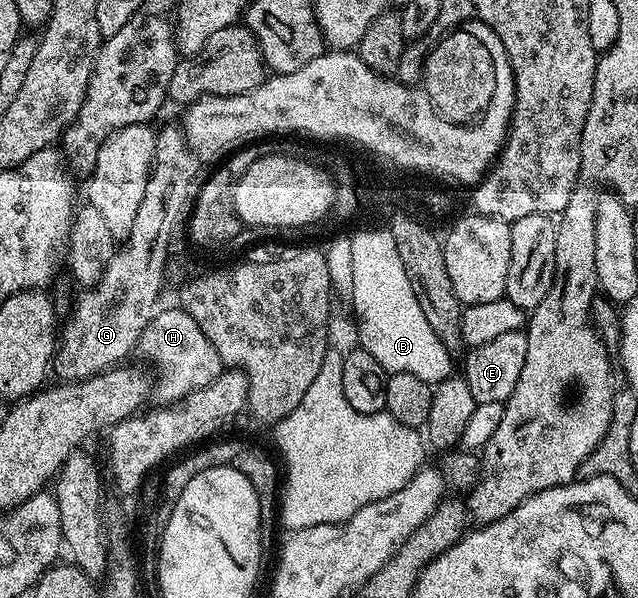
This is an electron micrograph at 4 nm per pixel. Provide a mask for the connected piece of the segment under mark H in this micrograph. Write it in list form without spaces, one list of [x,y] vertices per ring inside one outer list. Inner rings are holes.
[[[178,305],[154,314],[152,321],[148,321],[148,325],[140,333],[136,351],[154,366],[156,382],[152,387],[152,395],[162,405],[177,403],[196,389],[212,385],[212,381],[216,381],[216,377],[220,377],[224,369],[220,353],[216,353],[212,341],[208,341],[208,337],[200,333],[200,325],[196,325],[196,321],[192,321],[192,317],[188,317],[188,313]]]

